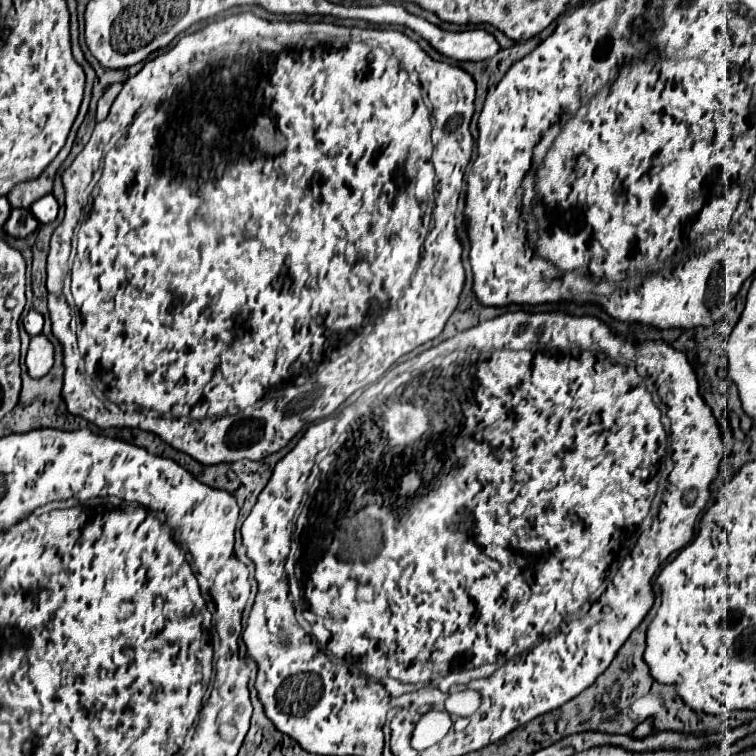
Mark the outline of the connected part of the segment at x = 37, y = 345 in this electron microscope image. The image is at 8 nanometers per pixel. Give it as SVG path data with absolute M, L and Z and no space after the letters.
M36 335L30 339L30 349L26 355L28 375L32 379L44 377L54 365L54 349L52 343L44 335Z

